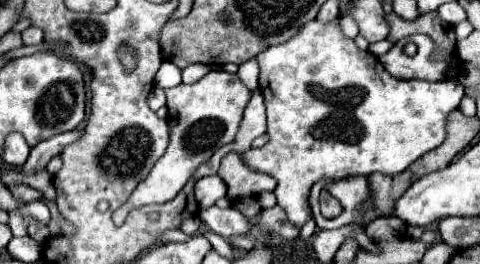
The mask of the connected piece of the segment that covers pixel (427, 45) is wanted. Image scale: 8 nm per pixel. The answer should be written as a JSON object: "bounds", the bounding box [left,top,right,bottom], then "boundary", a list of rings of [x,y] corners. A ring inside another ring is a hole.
{"bounds":[379,35,457,81],"boundary":[[[411,35],[411,37],[407,37],[405,41],[397,41],[397,43],[391,47],[391,51],[387,51],[385,55],[379,57],[379,61],[381,61],[381,65],[383,65],[393,77],[397,77],[397,79],[425,79],[425,81],[453,79],[453,77],[457,75],[457,65],[453,63],[455,55],[449,55],[445,61],[435,61],[435,59],[433,59],[435,51],[437,51],[437,47],[435,47],[435,43],[433,43],[427,35]],[[409,41],[413,41],[413,43],[419,47],[413,57],[407,57],[407,55],[403,53],[403,47],[405,47]]]}

